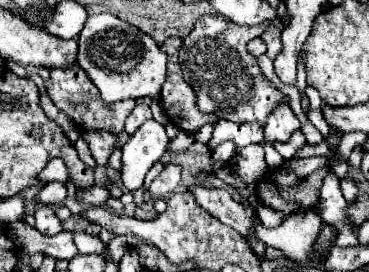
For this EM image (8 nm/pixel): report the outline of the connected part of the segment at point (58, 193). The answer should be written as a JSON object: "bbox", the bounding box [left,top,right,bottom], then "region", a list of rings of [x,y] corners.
{"bbox":[36,182,68,204],"region":[[[48,182],[42,192],[36,196],[36,202],[44,202],[44,204],[62,204],[68,196],[68,190],[66,190],[66,184],[62,182]]]}

